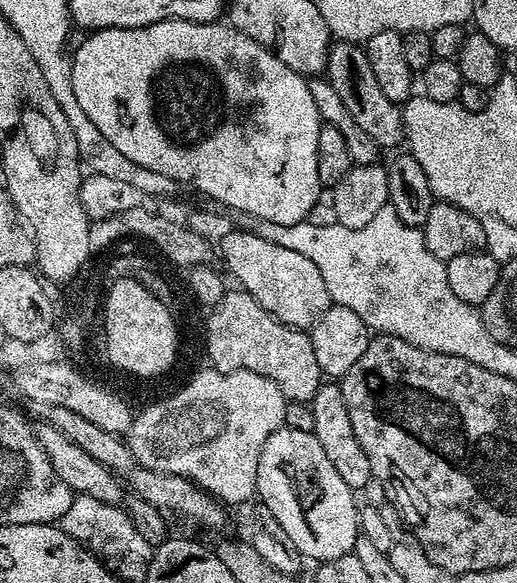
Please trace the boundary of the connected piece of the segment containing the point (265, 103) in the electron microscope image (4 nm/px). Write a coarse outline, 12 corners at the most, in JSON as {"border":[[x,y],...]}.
{"border":[[224,22],[71,53],[102,138],[233,213],[321,199],[305,77]]}

